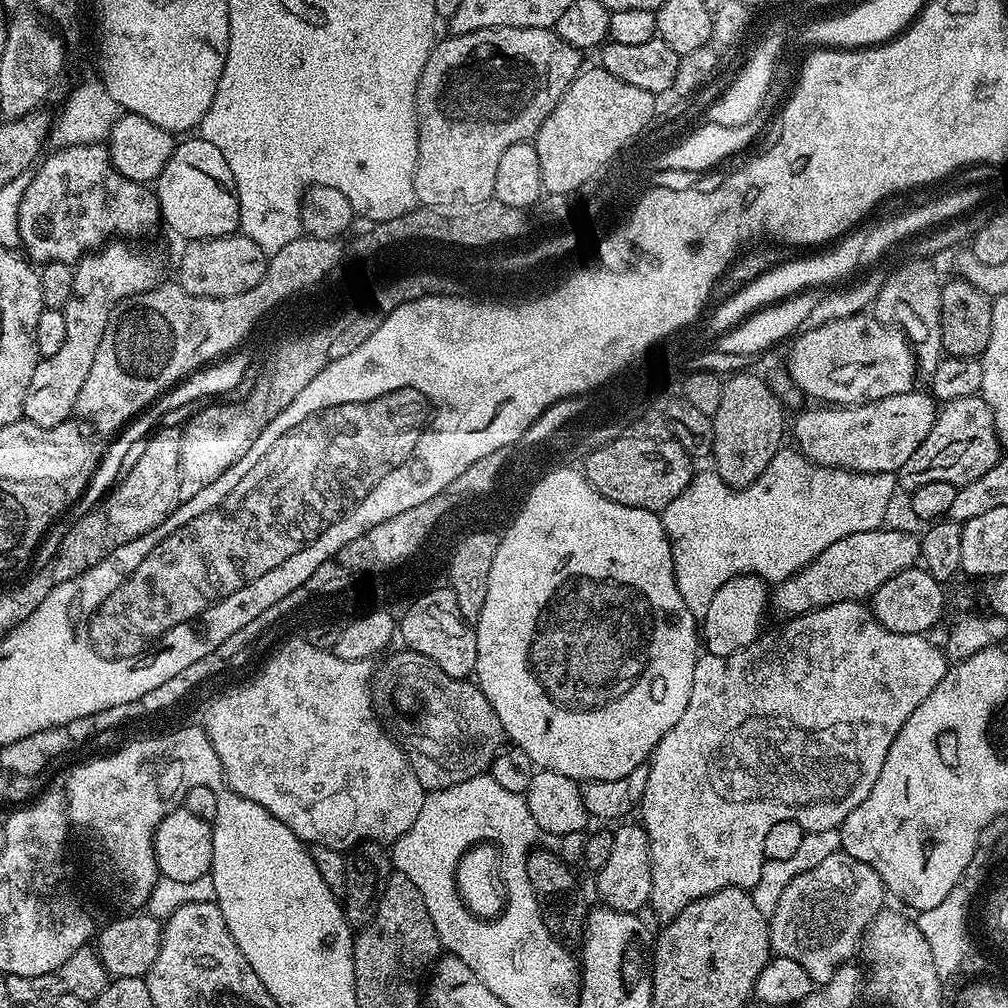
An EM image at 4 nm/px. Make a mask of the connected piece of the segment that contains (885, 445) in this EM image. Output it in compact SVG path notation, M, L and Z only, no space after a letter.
M913 390L906 394L894 394L890 398L871 400L868 404L851 406L812 406L809 412L804 412L796 421L791 421L790 436L796 439L795 447L800 455L822 468L846 468L850 472L895 472L926 442L926 434L936 421L938 404L931 395Z

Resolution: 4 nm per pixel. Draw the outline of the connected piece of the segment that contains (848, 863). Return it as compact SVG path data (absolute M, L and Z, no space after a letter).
M843 850L830 854L810 870L798 874L782 892L768 921L772 951L782 958L794 958L817 985L834 978L839 967L857 955L864 931L885 907L882 878L866 862L850 858Z

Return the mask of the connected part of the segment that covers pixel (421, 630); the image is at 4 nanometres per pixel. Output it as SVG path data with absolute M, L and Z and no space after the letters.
M437 594L420 599L420 604L415 604L413 610L401 618L398 636L404 639L405 649L426 654L426 658L430 658L434 666L446 670L450 678L463 680L475 673L478 658L476 634L473 625L462 618L462 610L458 610L458 604L452 600L452 596Z

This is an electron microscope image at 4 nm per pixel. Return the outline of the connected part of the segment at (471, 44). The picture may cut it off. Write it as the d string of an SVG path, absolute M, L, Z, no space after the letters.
M483 28L461 36L452 34L449 37L449 40L441 39L435 45L430 58L426 58L426 66L422 70L420 81L416 87L416 118L420 137L418 138L418 163L414 174L414 190L417 201L426 208L437 210L443 210L443 208L456 208L452 210L483 209L484 203L493 199L494 177L498 174L498 161L502 159L502 154L506 154L506 150L510 150L510 146L531 141L535 137L542 122L546 122L546 118L552 113L554 106L558 106L558 102L564 97L566 90L580 75L582 52L569 40L562 39L552 28Z

